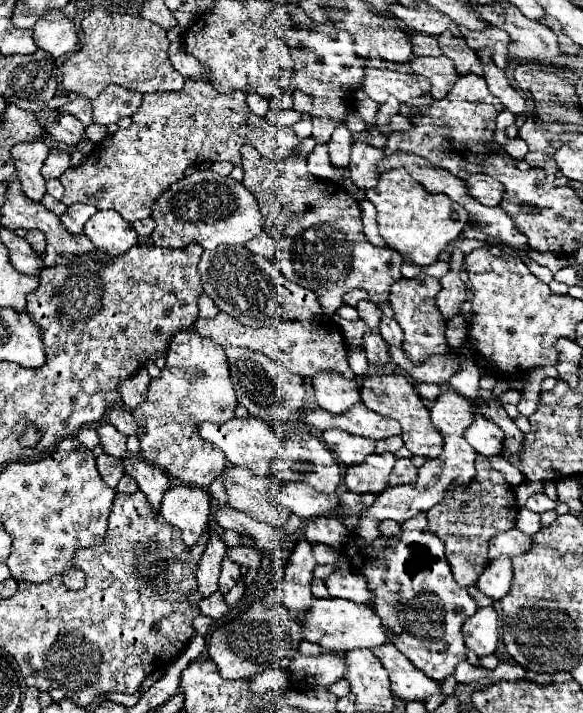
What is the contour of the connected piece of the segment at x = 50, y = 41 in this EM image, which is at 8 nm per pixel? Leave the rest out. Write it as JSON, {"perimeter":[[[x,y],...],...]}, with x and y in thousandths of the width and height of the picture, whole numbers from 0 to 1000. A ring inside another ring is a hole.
{"perimeter":[[[91,13],[70,24],[57,38],[57,52],[74,72],[84,72],[94,83],[118,77],[136,63],[136,46],[129,32],[105,15]]]}

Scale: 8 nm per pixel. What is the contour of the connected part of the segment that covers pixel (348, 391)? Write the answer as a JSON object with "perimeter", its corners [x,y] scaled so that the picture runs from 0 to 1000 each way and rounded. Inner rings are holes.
{"perimeter":[[[540,526],[540,557],[547,571],[568,579],[592,579],[605,568],[619,565],[619,543],[612,532],[585,532],[585,526]]]}

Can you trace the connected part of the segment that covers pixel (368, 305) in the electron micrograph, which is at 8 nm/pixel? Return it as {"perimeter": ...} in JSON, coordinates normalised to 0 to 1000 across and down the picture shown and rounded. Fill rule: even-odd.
{"perimeter":[[[616,422],[612,439],[616,439],[619,447],[630,450],[630,456],[633,456],[636,461],[643,461],[643,459],[654,453],[654,445],[657,445],[654,433],[650,433],[643,425],[636,425],[636,422]]]}

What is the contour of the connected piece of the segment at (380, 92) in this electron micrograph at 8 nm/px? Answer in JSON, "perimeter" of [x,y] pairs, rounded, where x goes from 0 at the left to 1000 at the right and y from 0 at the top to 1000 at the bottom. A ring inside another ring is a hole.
{"perimeter":[[[635,80],[638,88],[655,88],[654,94],[630,94],[630,111],[623,128],[647,144],[660,144],[667,133],[681,136],[688,144],[719,139],[729,133],[715,111],[705,111],[705,105],[691,105],[684,100],[671,100],[660,94],[660,86],[650,80]]]}

